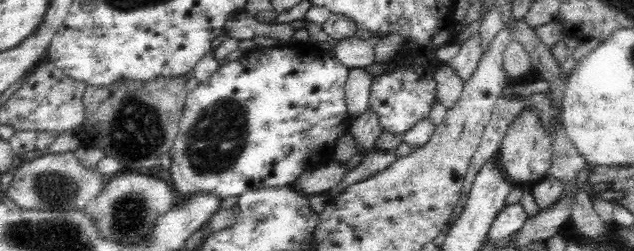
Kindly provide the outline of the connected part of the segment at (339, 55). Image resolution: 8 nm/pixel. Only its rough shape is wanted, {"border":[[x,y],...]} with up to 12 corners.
{"border":[[375,37],[345,38],[336,59],[348,69],[375,63]]}

